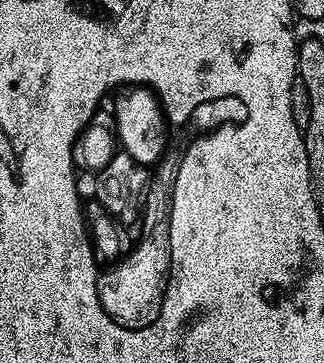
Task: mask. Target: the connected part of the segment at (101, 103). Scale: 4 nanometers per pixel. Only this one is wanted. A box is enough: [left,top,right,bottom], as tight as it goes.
[70,82,250,334]

